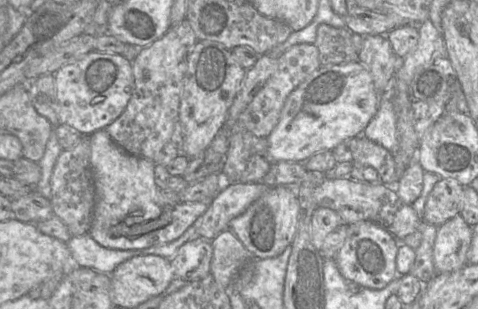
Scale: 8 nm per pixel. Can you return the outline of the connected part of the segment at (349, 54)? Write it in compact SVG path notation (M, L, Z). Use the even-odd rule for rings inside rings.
M322 23L318 26L315 46L318 48L322 66L338 65L359 61L359 55L352 43L352 32Z

